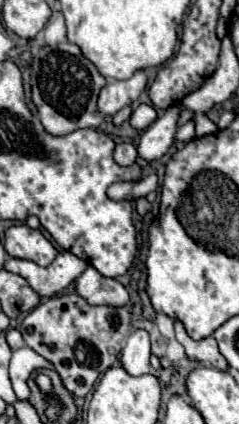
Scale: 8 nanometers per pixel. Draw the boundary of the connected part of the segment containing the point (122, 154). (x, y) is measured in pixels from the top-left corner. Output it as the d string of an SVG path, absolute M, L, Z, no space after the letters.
M120 143L114 149L114 159L118 165L130 167L136 163L136 157L138 157L138 153L136 153L136 147L132 143Z

